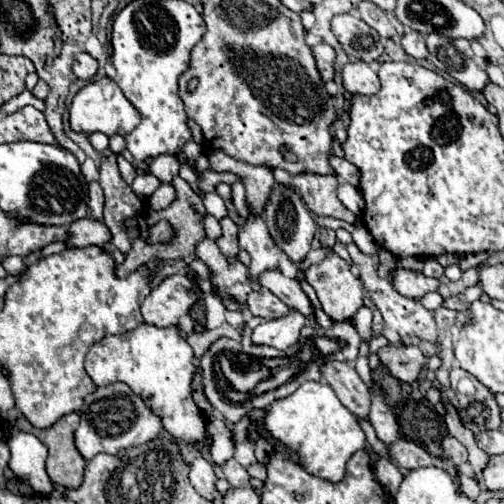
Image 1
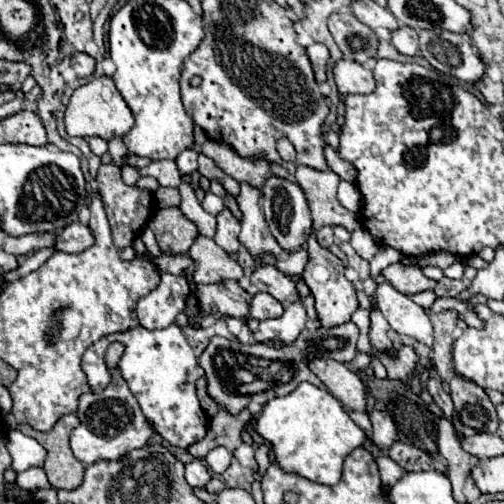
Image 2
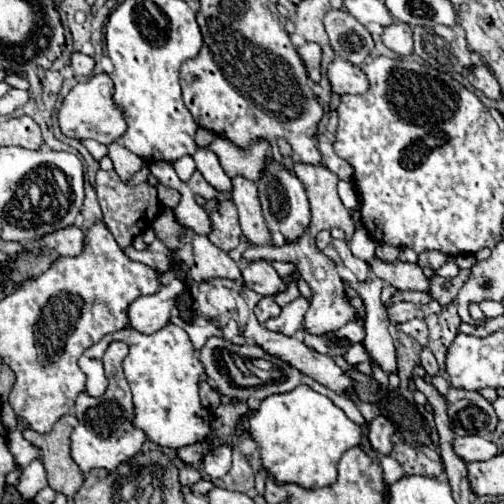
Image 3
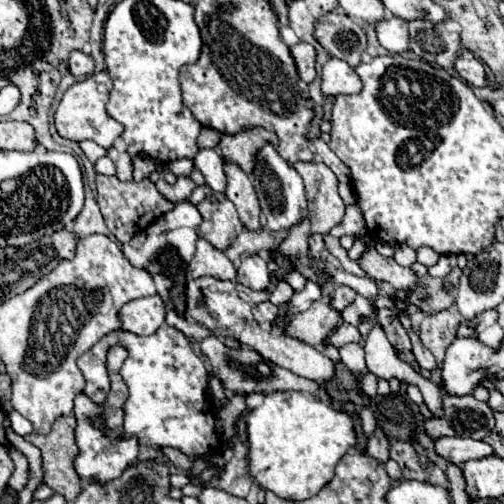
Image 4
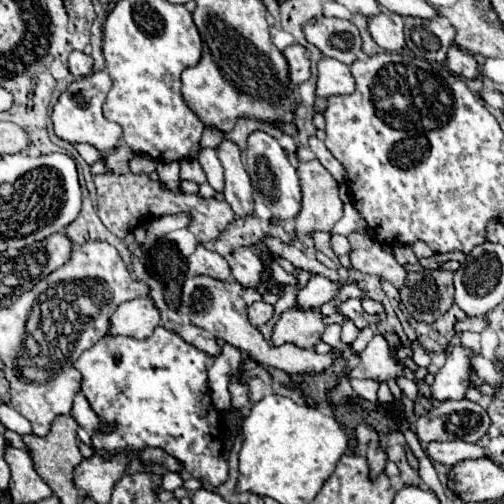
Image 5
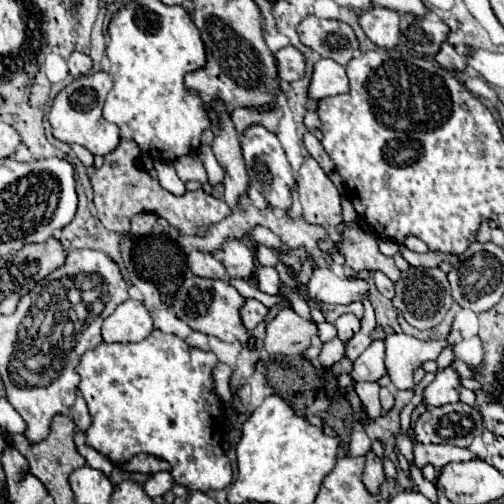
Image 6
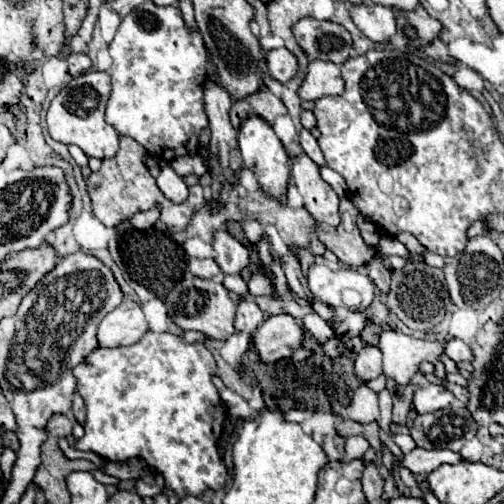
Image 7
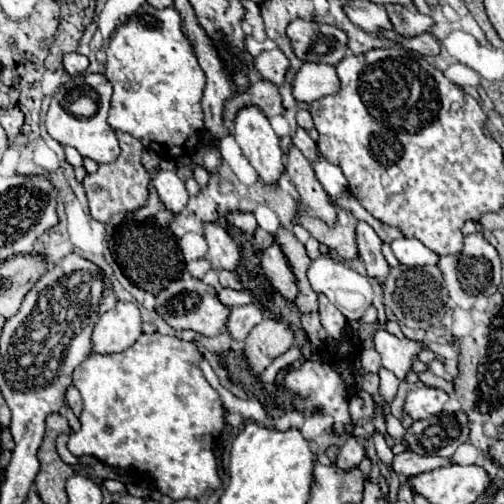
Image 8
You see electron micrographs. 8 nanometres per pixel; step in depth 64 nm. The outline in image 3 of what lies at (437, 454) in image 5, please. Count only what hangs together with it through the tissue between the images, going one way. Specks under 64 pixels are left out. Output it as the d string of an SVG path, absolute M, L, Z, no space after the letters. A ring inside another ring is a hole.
M464 436L454 440L454 448L458 456L464 456L464 460L474 462L474 460L488 460L500 452L500 448L482 436Z

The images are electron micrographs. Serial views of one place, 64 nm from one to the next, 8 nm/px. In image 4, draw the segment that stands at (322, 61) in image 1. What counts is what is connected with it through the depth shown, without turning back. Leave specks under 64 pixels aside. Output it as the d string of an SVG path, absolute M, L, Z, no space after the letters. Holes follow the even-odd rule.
M296 44L290 48L292 50L292 56L296 60L296 66L298 66L298 72L300 72L300 80L304 80L306 84L310 84L314 78L316 78L316 50L314 46L310 44Z

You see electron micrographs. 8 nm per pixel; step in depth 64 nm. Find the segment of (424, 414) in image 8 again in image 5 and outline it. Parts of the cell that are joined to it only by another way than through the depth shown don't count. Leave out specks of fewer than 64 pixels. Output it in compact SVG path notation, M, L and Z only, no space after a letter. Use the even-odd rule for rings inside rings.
M456 344L446 354L446 364L440 368L432 384L434 400L462 400L466 396L466 390L470 388L472 356L474 352L470 348L464 348L462 344Z

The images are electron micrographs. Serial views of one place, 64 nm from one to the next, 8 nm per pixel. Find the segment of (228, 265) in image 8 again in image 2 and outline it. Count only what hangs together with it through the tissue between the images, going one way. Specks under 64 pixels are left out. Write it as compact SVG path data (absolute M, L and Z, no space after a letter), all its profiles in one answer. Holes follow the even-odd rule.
M268 264L268 266L262 266L262 268L254 270L250 280L260 292L268 292L268 294L272 294L276 300L280 300L284 304L302 302L292 278L284 276L274 264Z

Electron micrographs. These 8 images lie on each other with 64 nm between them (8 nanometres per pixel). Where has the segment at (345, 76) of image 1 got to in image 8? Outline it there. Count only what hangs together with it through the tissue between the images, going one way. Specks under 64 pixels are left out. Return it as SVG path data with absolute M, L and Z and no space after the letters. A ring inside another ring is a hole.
M306 62L294 78L294 98L298 102L314 102L322 96L336 94L340 90L340 80L332 64Z

